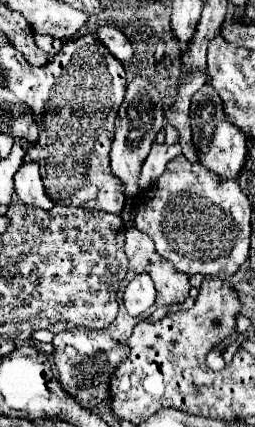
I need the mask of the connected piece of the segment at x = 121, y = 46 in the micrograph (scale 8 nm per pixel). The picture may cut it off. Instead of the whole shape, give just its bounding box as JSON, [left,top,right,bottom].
[97,25,133,61]

